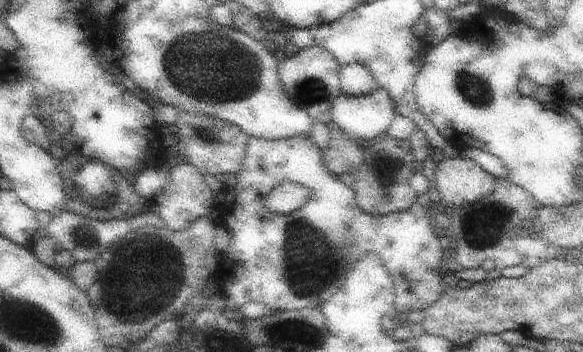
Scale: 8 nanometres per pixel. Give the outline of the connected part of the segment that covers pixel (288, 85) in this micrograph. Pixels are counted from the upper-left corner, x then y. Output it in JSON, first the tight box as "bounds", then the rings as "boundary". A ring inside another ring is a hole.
{"bounds":[278,46,342,126],"boundary":[[[321,46],[299,49],[292,58],[281,58],[278,66],[278,80],[281,80],[285,94],[293,100],[315,122],[328,126],[332,121],[331,104],[342,94],[340,72],[342,67],[335,58]]]}

